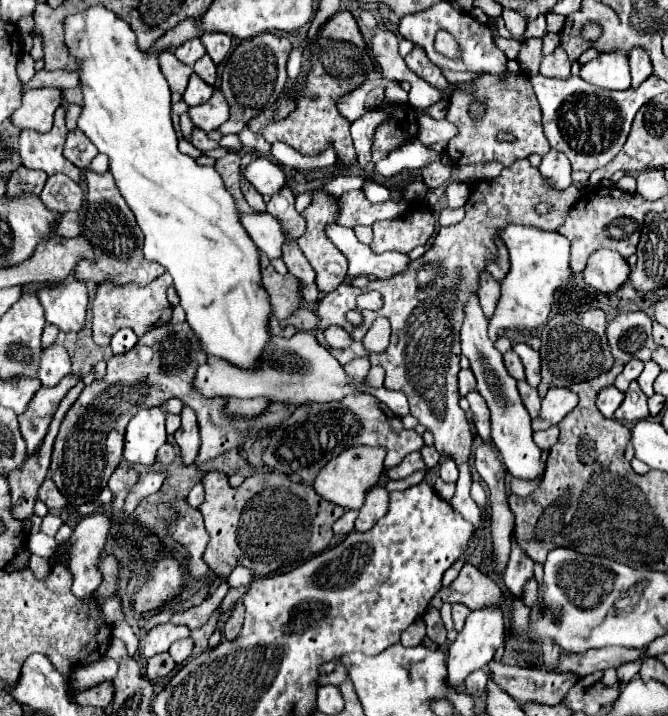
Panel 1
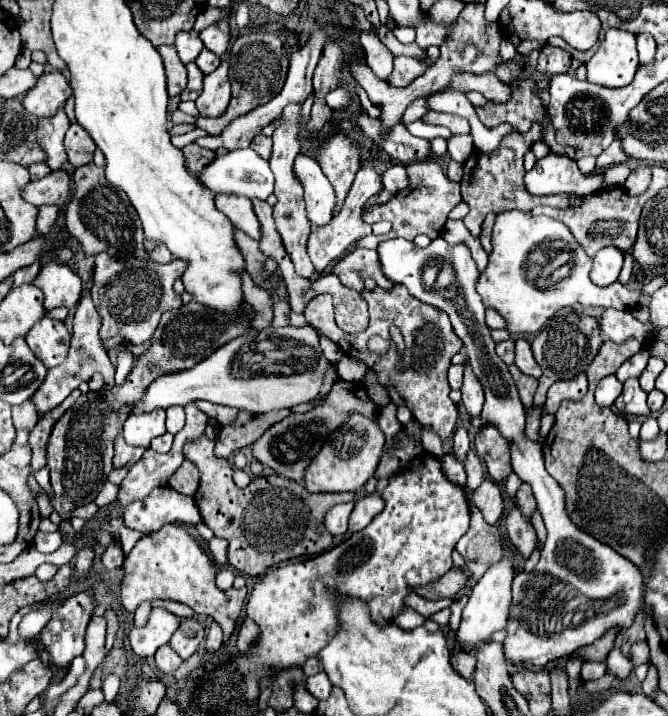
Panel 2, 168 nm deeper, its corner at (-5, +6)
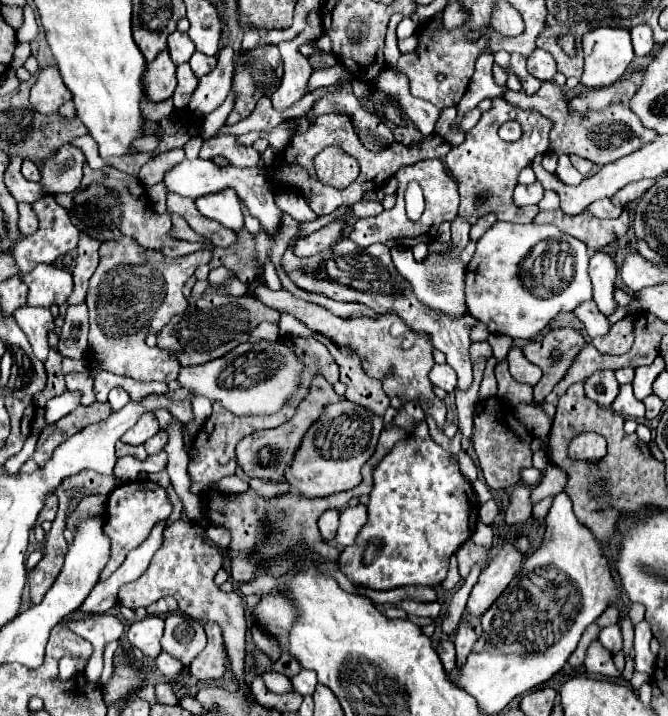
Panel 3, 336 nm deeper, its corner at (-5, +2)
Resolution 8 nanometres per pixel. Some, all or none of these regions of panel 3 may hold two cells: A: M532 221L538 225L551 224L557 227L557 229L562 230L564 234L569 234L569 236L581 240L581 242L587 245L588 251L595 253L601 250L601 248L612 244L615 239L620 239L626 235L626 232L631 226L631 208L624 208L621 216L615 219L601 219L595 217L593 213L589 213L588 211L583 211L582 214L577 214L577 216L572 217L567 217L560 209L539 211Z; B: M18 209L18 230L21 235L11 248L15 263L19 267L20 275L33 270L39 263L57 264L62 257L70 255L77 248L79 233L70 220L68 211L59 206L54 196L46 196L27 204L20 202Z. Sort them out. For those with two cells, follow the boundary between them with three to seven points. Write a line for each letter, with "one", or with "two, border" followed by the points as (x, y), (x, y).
A: one
B: two, border (30, 205), (37, 219), (37, 227), (32, 233), (21, 236)

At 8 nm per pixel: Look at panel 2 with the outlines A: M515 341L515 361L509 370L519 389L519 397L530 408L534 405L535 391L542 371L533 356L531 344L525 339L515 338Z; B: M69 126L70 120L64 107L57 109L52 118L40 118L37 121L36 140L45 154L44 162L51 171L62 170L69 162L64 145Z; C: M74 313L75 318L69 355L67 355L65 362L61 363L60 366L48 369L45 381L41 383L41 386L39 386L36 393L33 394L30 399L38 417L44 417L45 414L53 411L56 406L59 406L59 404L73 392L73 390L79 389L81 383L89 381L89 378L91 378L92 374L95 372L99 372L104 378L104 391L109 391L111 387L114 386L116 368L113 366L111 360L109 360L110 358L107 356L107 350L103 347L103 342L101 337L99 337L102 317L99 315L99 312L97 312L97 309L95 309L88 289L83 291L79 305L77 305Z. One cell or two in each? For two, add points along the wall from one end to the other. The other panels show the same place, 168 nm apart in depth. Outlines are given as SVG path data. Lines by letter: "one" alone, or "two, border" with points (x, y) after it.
A: two, border (513, 365), (523, 373), (537, 379)
B: one
C: one

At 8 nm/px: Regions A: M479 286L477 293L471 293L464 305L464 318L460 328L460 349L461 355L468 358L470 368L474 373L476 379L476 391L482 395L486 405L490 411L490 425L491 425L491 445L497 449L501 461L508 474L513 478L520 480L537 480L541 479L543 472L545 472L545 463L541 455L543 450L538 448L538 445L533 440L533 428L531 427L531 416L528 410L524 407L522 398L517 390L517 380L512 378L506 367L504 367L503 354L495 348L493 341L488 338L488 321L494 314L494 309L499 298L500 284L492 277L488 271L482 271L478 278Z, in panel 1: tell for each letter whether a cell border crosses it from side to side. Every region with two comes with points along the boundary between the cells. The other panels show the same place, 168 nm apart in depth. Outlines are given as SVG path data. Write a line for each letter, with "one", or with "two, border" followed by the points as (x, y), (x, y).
A: two, border (476, 294), (482, 313), (488, 320)

